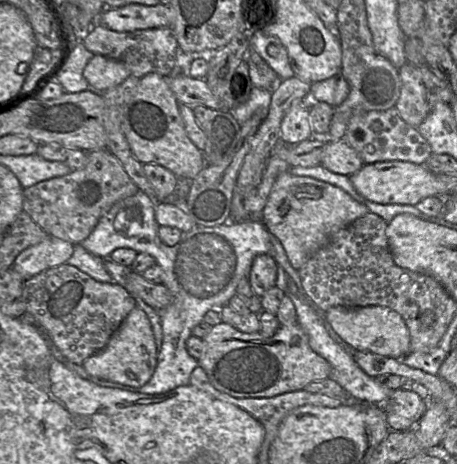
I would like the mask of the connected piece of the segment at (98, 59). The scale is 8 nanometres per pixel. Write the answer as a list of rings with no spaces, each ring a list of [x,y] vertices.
[[[94,55],[83,70],[83,77],[90,89],[103,92],[122,84],[129,76],[128,67],[103,55]]]

